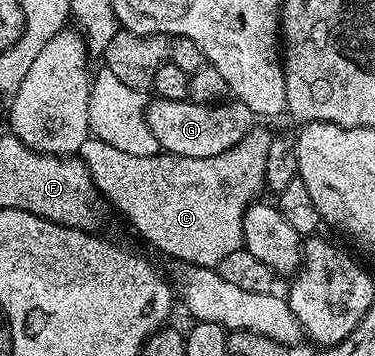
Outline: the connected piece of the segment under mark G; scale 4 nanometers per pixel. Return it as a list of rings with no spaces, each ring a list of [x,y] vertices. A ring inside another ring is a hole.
[[[156,97],[147,102],[145,119],[163,152],[194,159],[206,159],[230,151],[254,127],[250,107],[239,99],[228,99],[209,107],[191,99],[171,101]]]

